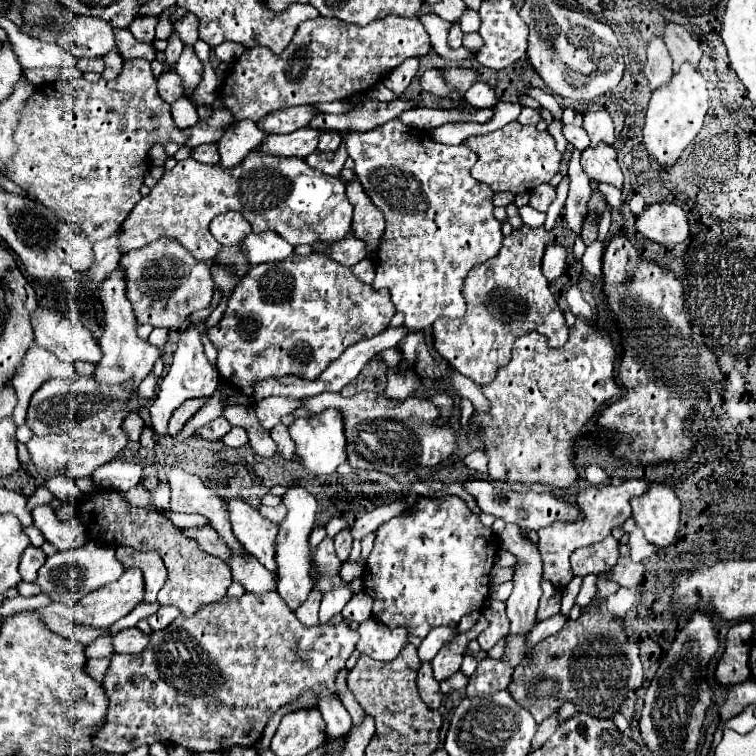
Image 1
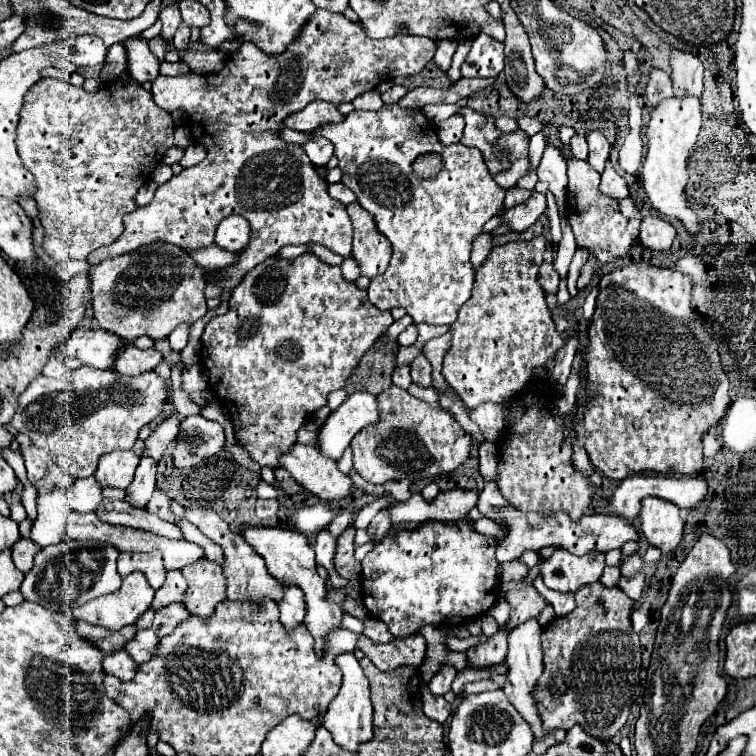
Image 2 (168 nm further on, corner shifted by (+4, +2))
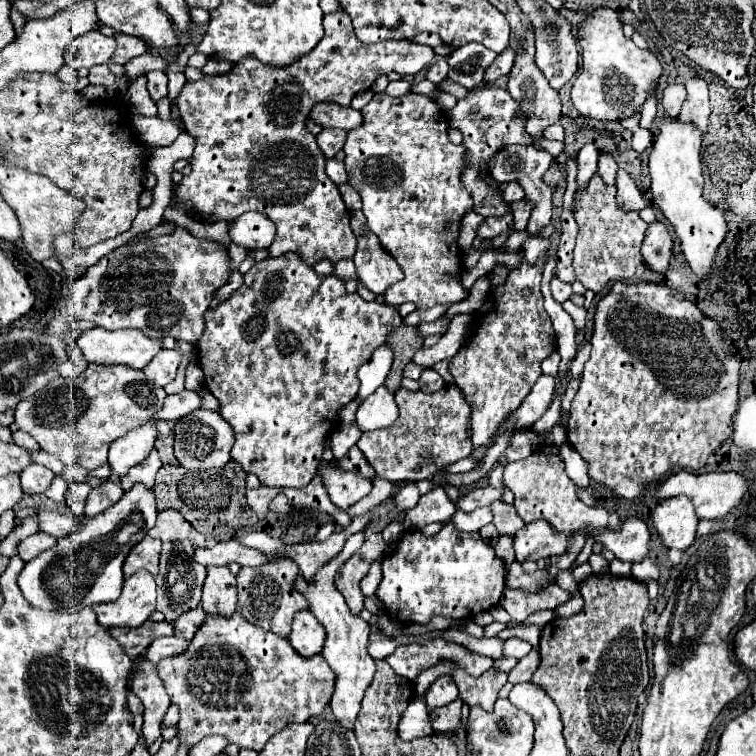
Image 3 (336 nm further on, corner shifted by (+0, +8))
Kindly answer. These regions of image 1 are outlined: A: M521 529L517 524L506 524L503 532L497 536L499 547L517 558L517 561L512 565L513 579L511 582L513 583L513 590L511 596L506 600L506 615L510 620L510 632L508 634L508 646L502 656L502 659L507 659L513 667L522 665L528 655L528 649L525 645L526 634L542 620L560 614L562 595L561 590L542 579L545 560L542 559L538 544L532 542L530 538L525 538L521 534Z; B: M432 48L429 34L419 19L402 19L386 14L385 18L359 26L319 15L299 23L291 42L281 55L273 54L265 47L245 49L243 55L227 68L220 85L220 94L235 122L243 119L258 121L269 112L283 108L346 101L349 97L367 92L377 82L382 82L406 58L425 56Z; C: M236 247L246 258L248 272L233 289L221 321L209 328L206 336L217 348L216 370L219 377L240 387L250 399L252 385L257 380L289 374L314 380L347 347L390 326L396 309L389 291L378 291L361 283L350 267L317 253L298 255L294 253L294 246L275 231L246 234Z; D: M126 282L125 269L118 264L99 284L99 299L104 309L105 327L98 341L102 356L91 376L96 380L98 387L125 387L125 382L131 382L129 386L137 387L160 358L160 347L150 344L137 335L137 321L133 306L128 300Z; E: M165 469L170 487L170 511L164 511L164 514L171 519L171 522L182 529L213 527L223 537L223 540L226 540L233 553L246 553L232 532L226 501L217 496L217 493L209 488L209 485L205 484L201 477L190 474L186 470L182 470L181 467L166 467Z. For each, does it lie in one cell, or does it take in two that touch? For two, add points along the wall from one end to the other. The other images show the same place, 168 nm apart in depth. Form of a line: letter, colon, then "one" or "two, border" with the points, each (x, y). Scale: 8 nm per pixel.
A: two, border (542, 579), (540, 581), (542, 593), (536, 607), (534, 624)
B: one
C: two, border (294, 253), (283, 259), (262, 262), (249, 268)
D: one
E: two, border (170, 511), (201, 513), (207, 519), (210, 526)

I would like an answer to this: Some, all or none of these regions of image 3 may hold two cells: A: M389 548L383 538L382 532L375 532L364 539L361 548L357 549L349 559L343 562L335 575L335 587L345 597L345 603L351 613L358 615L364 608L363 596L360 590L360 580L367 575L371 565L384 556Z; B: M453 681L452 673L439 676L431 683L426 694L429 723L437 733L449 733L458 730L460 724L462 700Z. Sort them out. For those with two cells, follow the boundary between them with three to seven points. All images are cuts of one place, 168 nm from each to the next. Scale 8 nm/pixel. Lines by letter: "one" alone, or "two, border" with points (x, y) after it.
A: one
B: two, border (458, 697), (443, 705), (428, 711)

